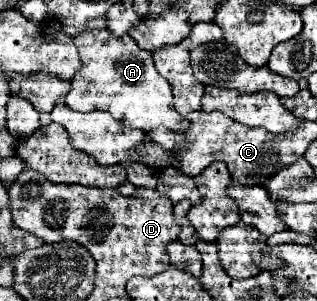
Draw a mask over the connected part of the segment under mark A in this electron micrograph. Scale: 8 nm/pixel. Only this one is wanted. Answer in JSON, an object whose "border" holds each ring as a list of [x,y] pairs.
{"border":[[[91,30],[79,34],[75,38],[75,46],[79,50],[81,70],[75,74],[71,90],[65,96],[65,102],[71,110],[105,110],[111,112],[111,116],[121,124],[139,130],[153,130],[157,126],[183,130],[189,126],[189,122],[179,112],[175,112],[171,86],[155,70],[151,52],[141,50],[133,38],[117,38],[107,30]]]}

